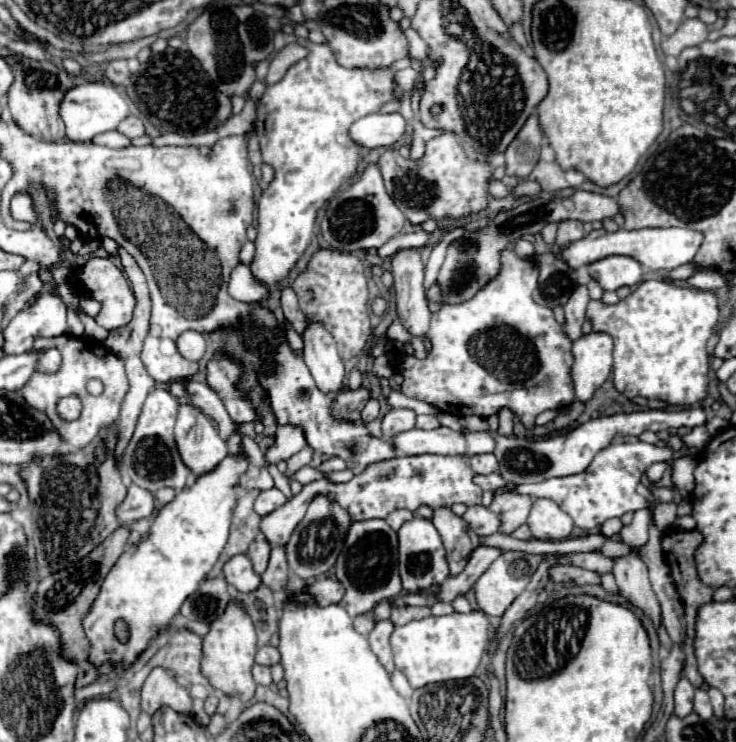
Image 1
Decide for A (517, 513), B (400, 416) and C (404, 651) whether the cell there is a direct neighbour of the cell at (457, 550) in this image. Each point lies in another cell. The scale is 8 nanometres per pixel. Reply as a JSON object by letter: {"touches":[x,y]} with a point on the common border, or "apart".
{"A":"apart","B":"apart","C":"apart"}

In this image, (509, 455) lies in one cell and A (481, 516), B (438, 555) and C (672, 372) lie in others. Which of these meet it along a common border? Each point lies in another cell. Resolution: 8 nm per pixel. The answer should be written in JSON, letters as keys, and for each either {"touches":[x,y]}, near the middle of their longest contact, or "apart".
{"A":"apart","B":"apart","C":{"touches":[684,407]}}

